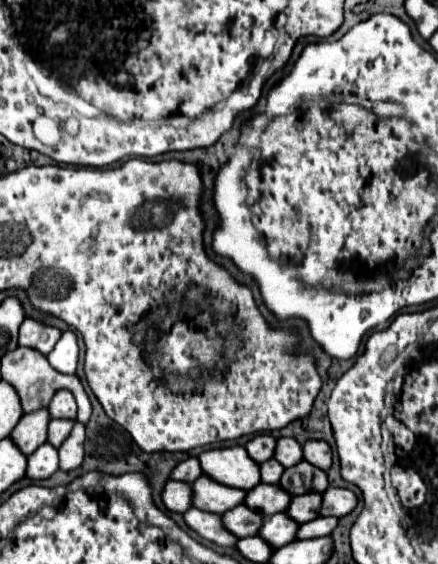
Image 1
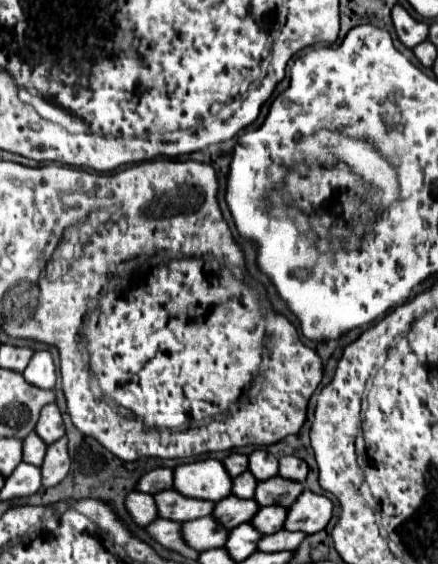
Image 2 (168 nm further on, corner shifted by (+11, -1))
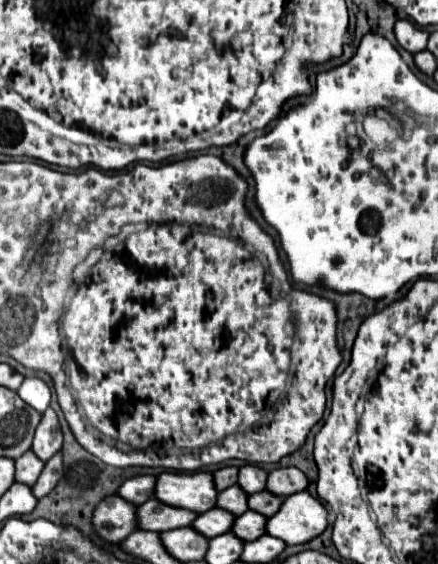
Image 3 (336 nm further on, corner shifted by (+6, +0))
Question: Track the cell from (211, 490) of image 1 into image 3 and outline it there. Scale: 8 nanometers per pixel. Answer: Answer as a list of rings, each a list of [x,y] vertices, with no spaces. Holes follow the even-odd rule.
[[[150,498],[146,504],[138,506],[138,528],[142,530],[154,530],[154,532],[166,532],[182,526],[190,526],[198,518],[196,512],[186,512],[184,508],[170,508],[168,504],[162,504],[154,498]]]

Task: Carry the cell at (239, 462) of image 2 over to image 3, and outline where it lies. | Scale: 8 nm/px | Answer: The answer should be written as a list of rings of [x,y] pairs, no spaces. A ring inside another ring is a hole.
[[[224,466],[220,470],[214,472],[214,482],[216,482],[216,488],[222,492],[226,490],[228,486],[236,484],[238,482],[238,468],[236,466]]]

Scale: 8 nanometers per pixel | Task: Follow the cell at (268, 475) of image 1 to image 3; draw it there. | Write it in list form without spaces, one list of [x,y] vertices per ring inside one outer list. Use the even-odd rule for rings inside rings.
[[[238,484],[226,488],[226,492],[218,494],[218,506],[222,506],[224,510],[230,510],[234,516],[240,516],[244,510],[248,510],[248,496],[246,492],[242,492],[242,488],[238,488]]]

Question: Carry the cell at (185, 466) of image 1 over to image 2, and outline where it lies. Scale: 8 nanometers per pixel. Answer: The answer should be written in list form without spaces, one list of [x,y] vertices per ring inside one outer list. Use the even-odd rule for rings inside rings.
[[[159,467],[159,469],[153,469],[153,471],[145,473],[145,477],[141,477],[137,481],[135,491],[155,495],[155,493],[165,491],[165,489],[171,489],[171,487],[173,487],[173,471]]]

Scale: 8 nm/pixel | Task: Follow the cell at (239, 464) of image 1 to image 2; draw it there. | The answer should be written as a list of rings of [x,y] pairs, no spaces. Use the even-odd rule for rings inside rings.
[[[217,459],[185,463],[173,469],[173,489],[189,499],[217,503],[231,493],[231,477]]]

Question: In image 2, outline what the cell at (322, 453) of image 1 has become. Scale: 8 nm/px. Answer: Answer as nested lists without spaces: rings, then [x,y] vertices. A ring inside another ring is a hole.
[[[293,455],[289,457],[281,457],[279,459],[279,477],[287,479],[287,481],[297,481],[297,483],[303,483],[305,477],[307,477],[307,463],[303,459],[297,459]]]

